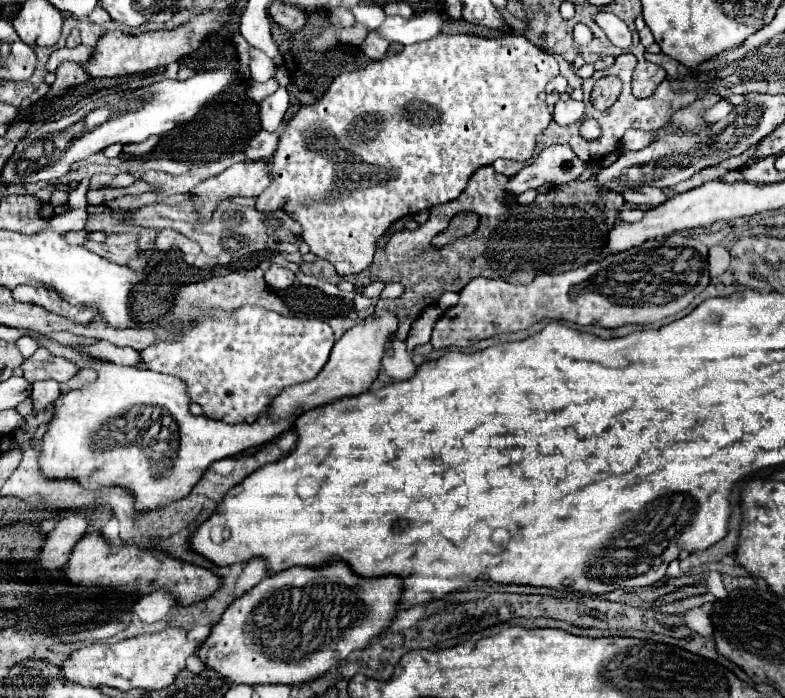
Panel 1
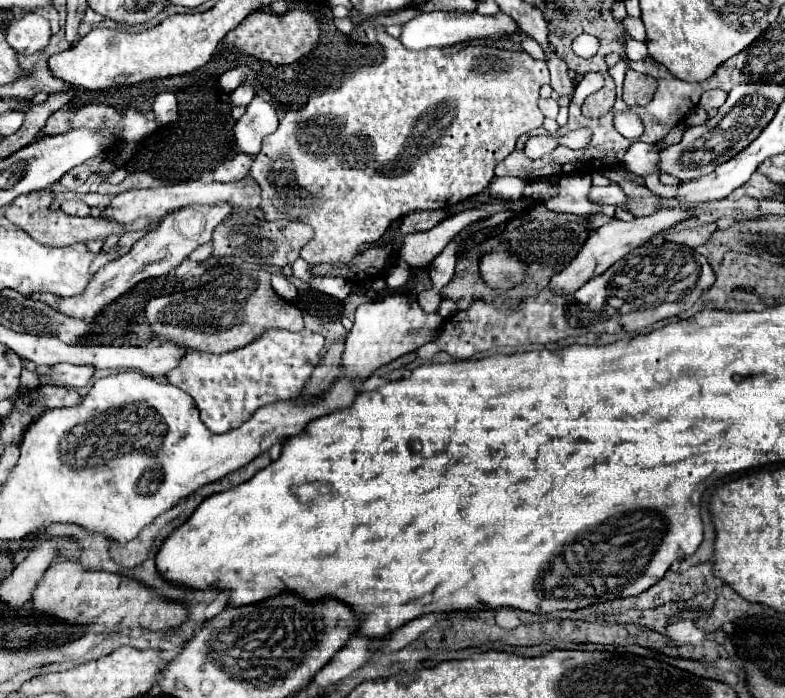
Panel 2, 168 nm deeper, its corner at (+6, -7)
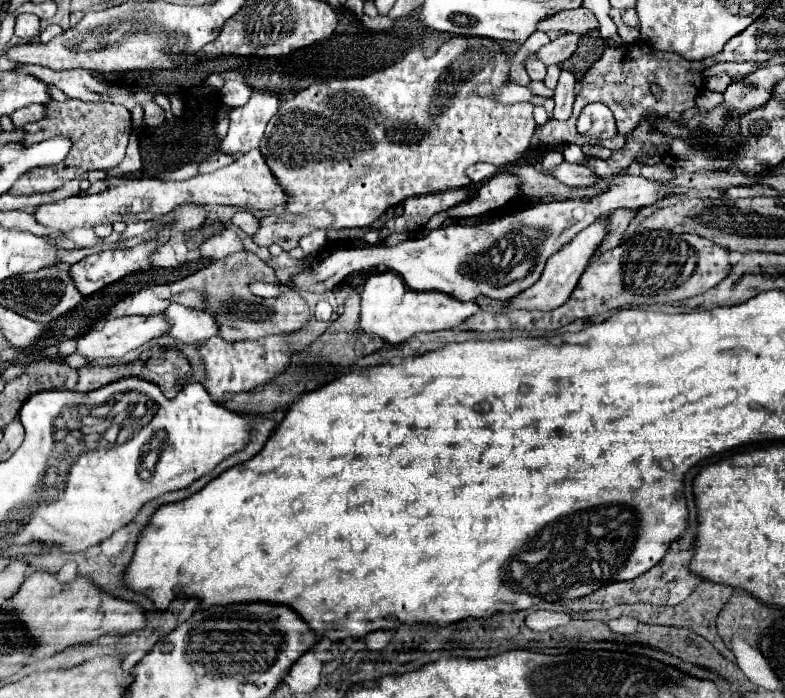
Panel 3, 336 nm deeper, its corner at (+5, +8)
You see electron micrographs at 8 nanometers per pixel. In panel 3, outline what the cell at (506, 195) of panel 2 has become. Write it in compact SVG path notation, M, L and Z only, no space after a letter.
M473 164L471 168L467 168L467 176L473 180L473 182L485 182L489 180L491 176L495 176L499 172L497 166L493 164Z

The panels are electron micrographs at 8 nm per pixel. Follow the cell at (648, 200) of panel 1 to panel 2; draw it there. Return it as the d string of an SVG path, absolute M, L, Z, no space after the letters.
M612 183L608 187L592 187L588 197L594 203L608 203L608 205L616 205L616 207L620 207L620 205L624 205L628 201L628 195L616 183Z

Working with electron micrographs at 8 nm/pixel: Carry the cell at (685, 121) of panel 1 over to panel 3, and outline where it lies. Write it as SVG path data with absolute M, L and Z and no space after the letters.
M719 74L707 80L707 88L711 92L725 92L725 88L731 84L731 76L729 74Z

